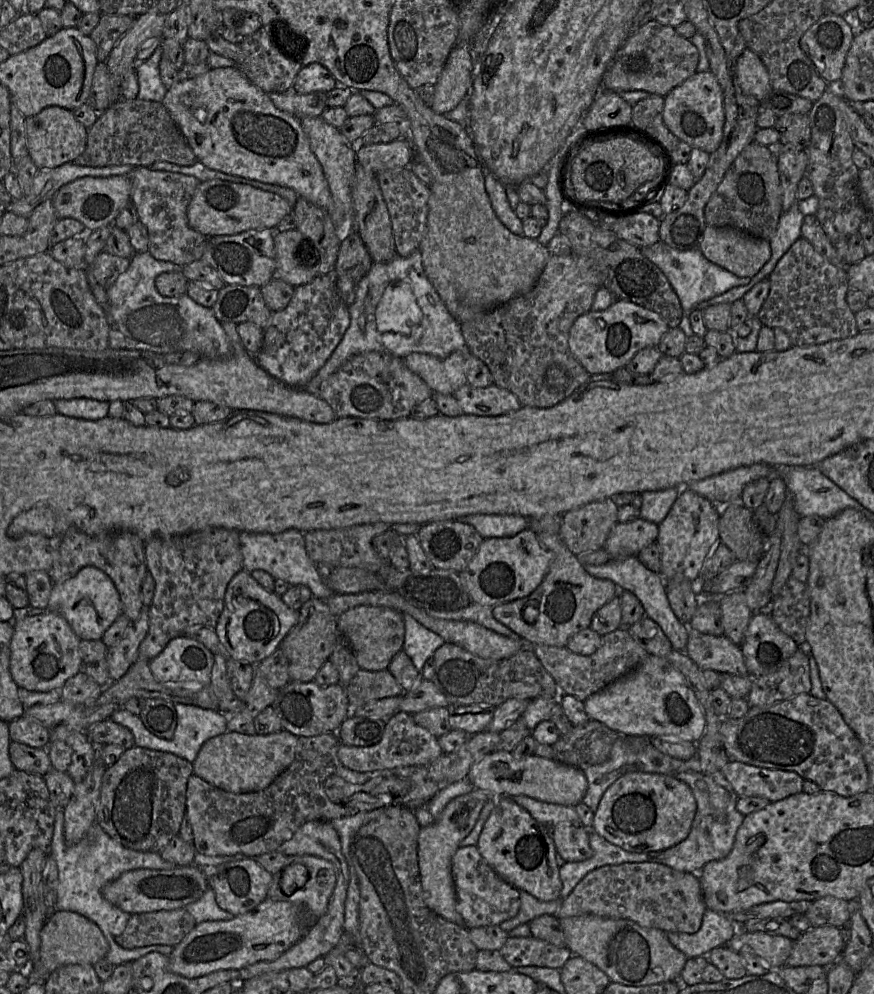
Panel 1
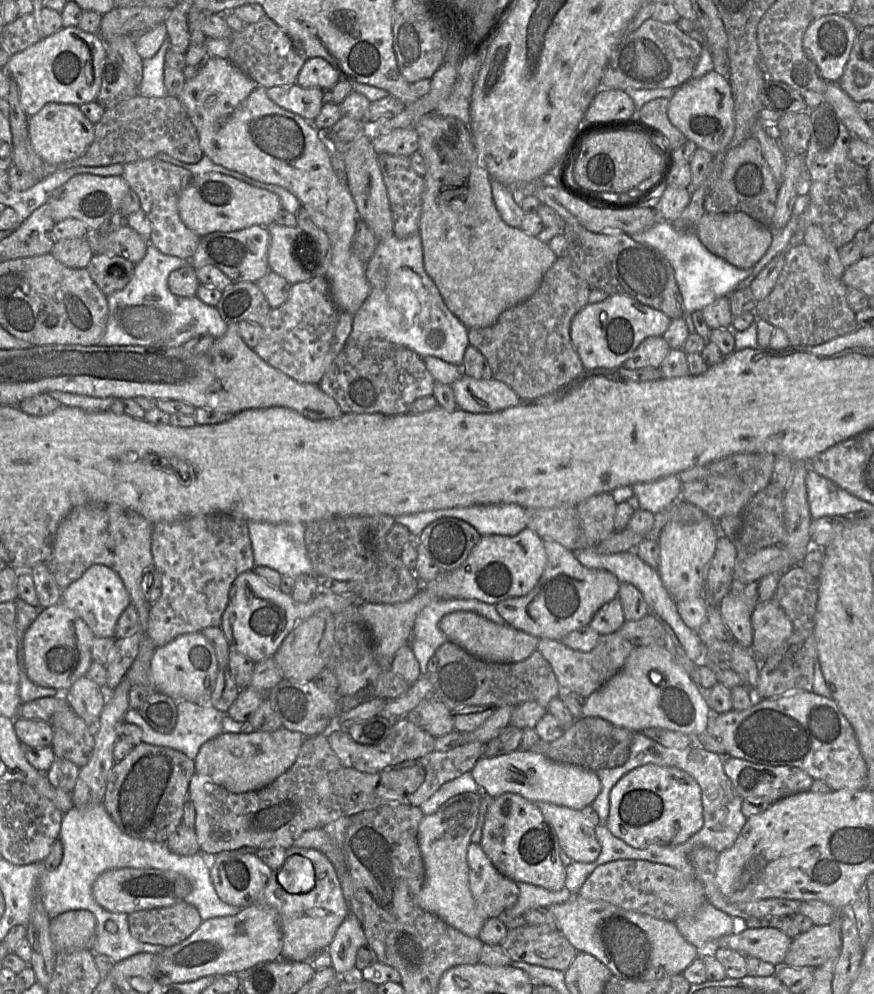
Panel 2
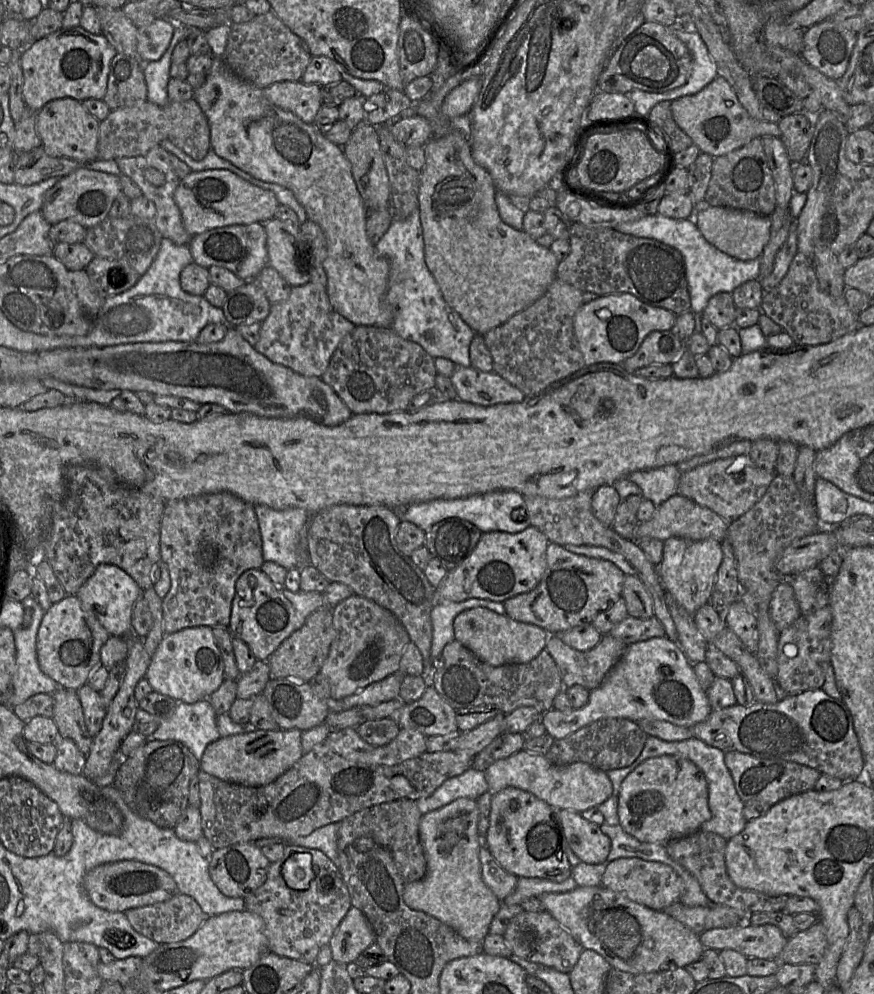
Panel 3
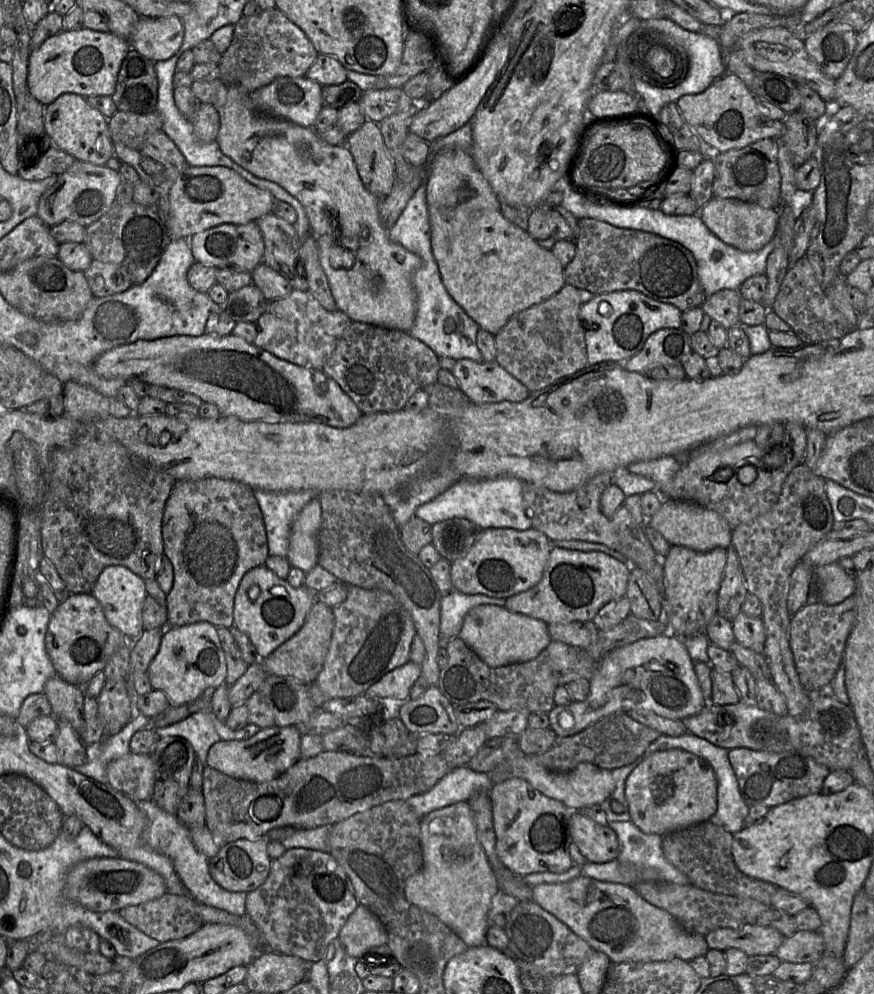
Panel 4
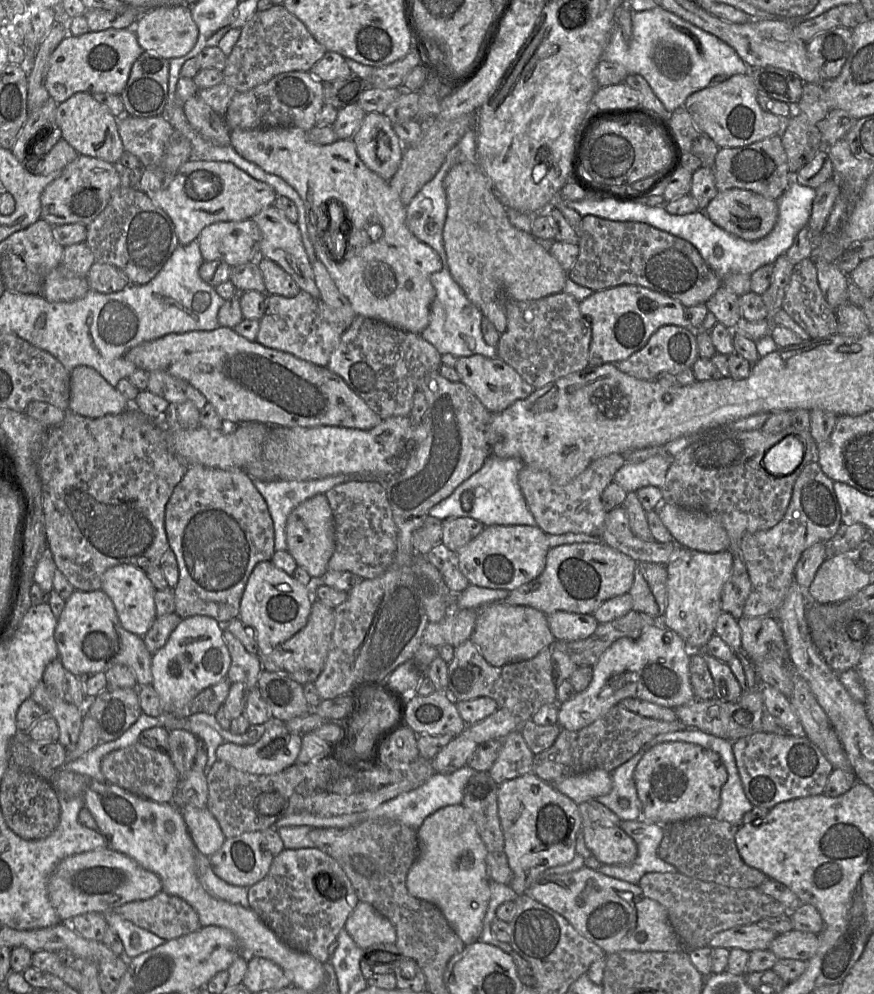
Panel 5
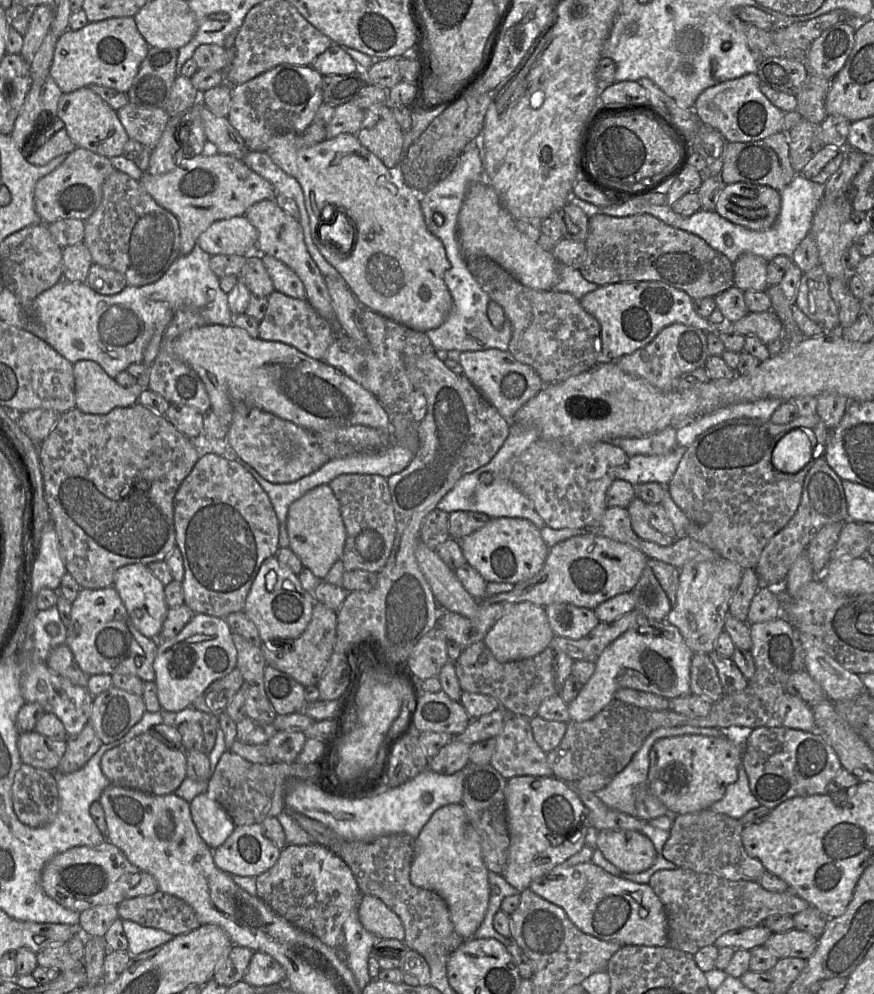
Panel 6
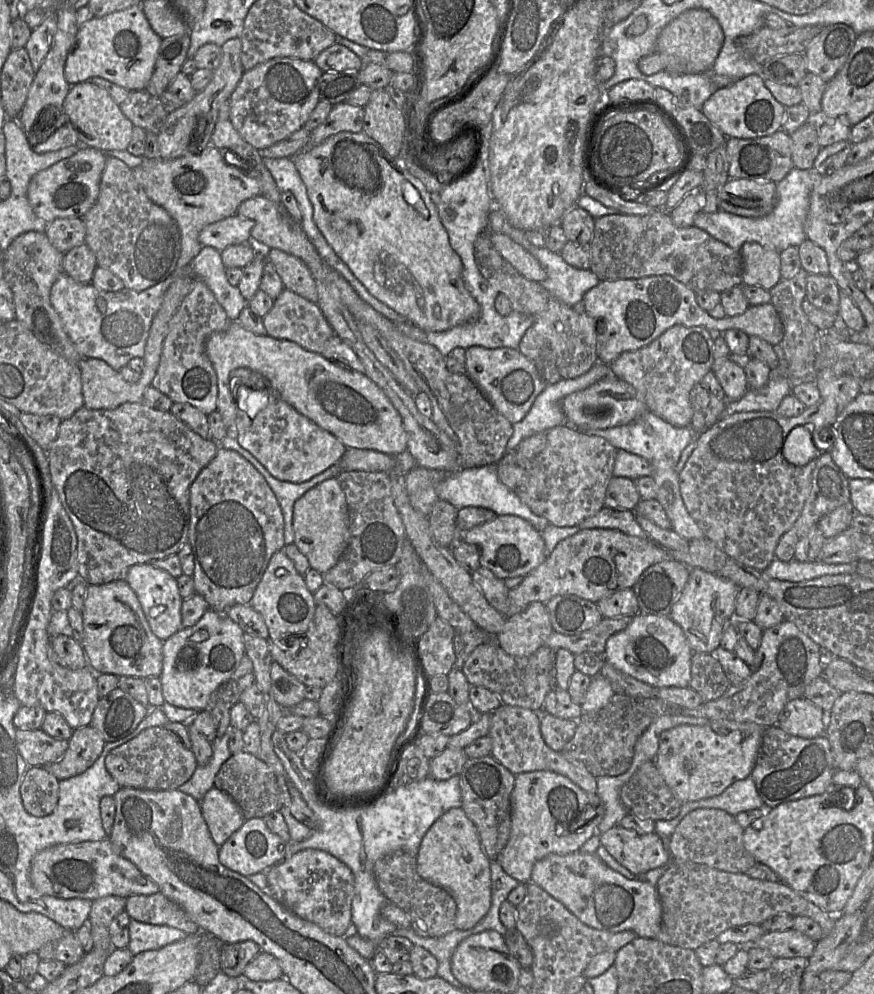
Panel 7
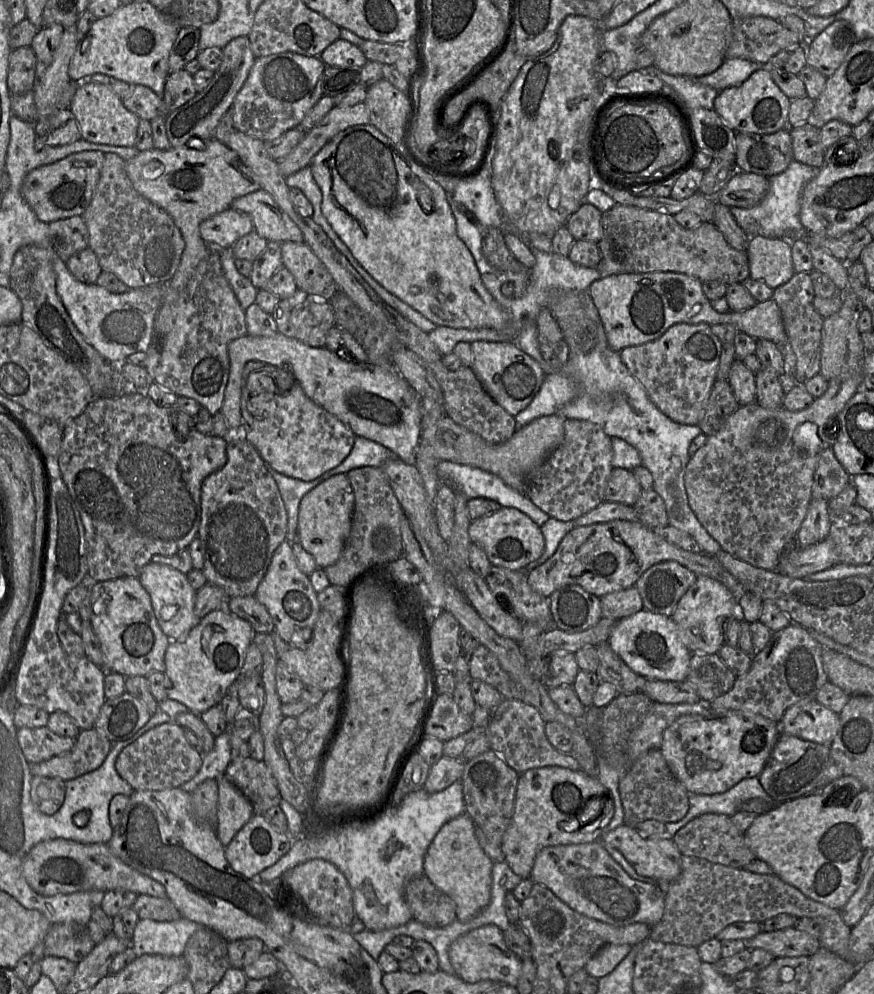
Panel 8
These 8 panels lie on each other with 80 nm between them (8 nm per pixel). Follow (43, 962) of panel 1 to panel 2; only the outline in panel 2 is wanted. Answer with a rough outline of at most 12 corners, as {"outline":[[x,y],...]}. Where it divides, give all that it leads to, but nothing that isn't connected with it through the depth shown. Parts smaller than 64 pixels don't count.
{"outline":[[71,910],[50,920],[57,952],[92,950],[95,916]]}

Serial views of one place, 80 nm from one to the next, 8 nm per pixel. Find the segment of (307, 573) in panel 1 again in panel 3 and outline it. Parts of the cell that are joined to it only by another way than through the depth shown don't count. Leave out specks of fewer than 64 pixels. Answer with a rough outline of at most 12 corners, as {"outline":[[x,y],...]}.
{"outline":[[254,505],[263,561],[300,569],[311,514]]}

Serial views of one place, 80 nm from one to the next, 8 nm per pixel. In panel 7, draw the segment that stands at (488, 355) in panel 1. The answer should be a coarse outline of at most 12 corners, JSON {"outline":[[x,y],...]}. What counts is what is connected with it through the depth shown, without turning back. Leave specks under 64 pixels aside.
{"outline":[[489,229],[474,243],[481,275],[533,318],[517,349],[546,383],[597,362],[595,318],[521,275]]}

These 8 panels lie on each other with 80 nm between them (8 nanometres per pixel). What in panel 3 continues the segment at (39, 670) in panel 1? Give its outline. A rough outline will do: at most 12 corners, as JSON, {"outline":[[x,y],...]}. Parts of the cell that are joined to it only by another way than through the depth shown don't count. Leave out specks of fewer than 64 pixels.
{"outline":[[75,594],[45,611],[39,667],[77,690],[109,637]]}

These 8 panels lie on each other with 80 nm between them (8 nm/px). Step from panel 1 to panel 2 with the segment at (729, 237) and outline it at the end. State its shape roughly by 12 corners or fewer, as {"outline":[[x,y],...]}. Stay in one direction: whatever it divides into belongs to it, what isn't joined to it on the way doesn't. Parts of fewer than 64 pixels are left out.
{"outline":[[744,212],[708,213],[697,235],[714,255],[750,269],[772,227]]}

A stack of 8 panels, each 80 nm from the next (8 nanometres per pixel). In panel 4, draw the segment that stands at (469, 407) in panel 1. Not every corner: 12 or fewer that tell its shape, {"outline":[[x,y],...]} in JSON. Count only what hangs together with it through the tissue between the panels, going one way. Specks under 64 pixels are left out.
{"outline":[[459,359],[451,372],[476,404],[531,393],[495,360]]}

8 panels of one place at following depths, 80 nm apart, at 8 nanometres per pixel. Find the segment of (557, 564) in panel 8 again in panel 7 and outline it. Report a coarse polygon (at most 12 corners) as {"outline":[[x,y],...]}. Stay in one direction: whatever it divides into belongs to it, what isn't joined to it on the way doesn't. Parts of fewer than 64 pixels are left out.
{"outline":[[586,528],[509,589],[525,608],[556,595],[597,603],[632,588],[669,551]]}

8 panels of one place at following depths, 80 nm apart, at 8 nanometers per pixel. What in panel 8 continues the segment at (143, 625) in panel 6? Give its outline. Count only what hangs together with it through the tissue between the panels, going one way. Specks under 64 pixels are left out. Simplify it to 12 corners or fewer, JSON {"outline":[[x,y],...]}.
{"outline":[[150,562],[138,579],[170,640],[201,619],[186,574]]}

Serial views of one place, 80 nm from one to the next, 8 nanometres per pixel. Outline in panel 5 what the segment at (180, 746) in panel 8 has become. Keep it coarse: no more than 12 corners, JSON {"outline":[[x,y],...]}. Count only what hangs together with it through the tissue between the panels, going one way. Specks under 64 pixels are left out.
{"outline":[[139,742],[105,755],[107,783],[171,803],[181,781],[167,752]]}

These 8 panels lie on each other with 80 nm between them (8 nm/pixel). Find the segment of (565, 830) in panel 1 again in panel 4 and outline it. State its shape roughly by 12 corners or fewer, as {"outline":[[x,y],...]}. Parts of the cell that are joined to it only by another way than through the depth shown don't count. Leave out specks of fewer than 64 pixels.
{"outline":[[572,811],[571,843],[591,863],[619,855],[609,825]]}

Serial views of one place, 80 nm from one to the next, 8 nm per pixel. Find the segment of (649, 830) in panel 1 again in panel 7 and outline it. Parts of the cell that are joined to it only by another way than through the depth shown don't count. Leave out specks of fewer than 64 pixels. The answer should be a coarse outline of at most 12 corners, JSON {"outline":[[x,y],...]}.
{"outline":[[726,719],[660,734],[681,802],[751,774],[765,728]]}

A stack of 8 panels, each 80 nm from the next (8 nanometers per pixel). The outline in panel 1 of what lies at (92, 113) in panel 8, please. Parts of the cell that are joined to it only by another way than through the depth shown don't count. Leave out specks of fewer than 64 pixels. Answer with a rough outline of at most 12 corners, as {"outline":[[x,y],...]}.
{"outline":[[50,106],[25,118],[28,155],[38,169],[73,162],[87,128]]}

